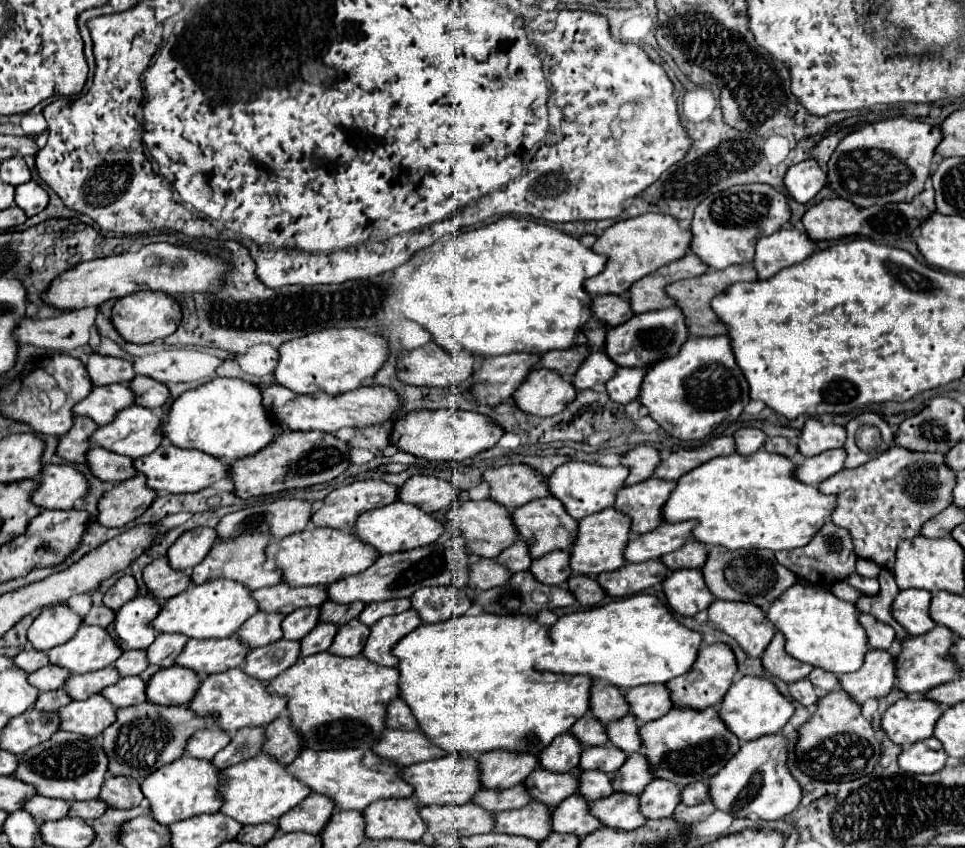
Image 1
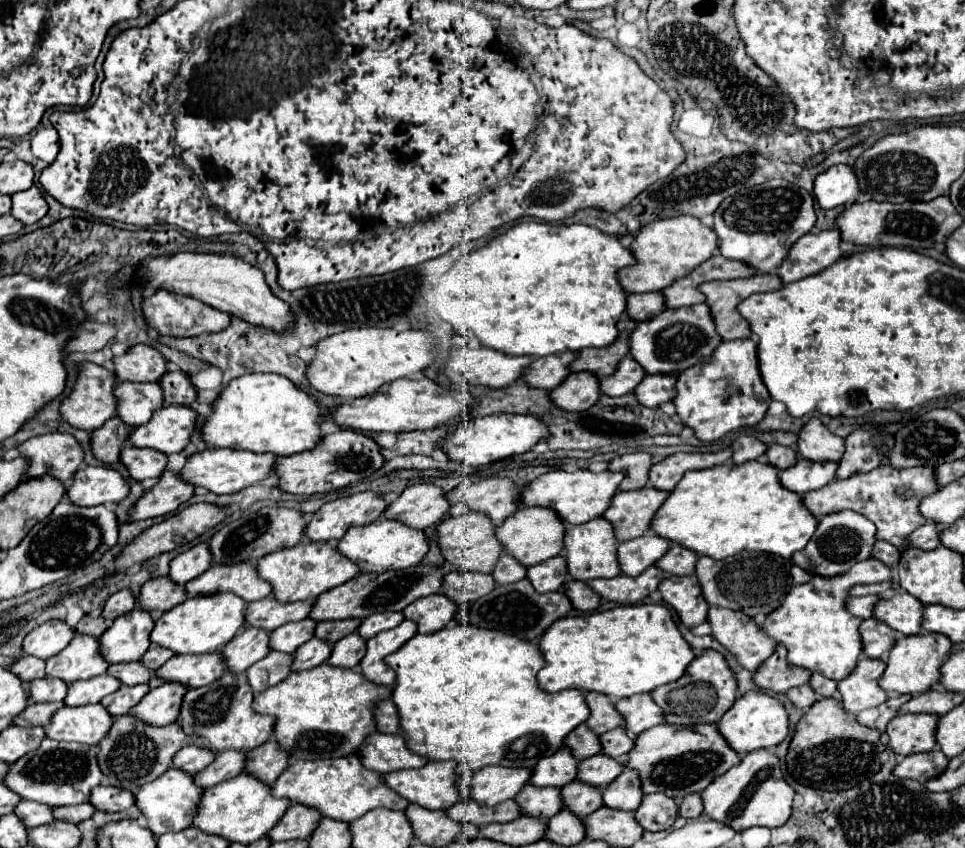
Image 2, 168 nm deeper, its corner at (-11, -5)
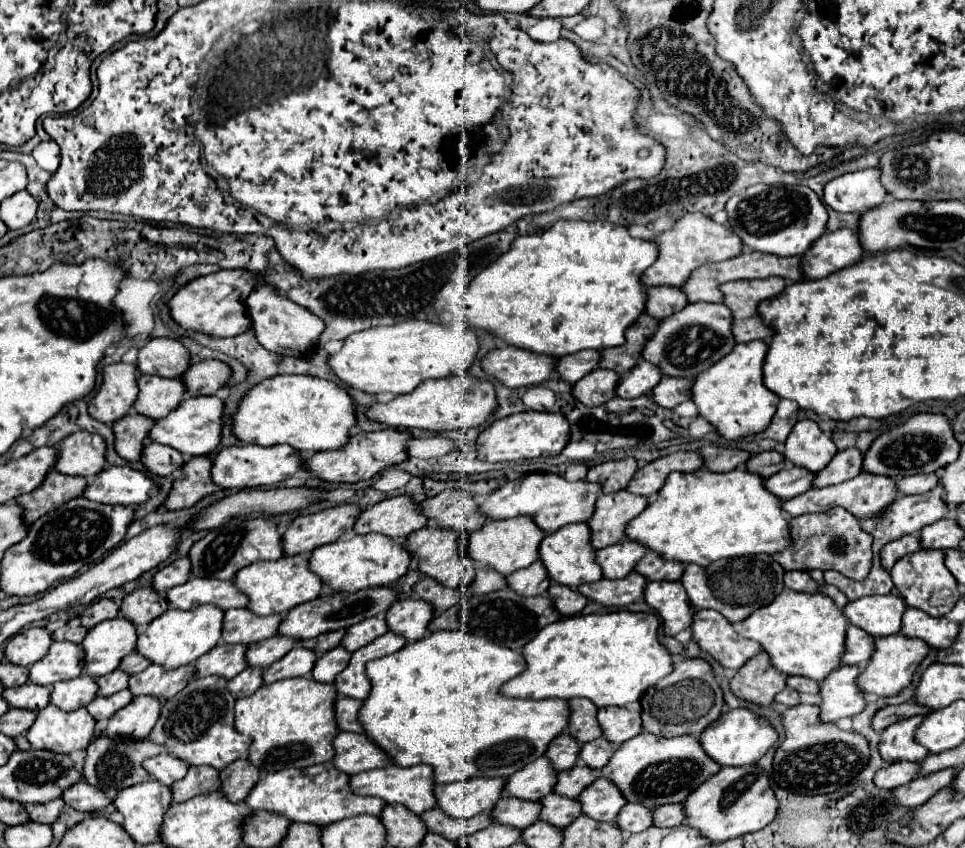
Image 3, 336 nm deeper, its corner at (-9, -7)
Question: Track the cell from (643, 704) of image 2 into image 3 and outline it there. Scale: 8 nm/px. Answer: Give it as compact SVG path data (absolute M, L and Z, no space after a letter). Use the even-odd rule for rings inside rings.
M600 708L598 724L602 728L604 738L616 746L642 732L640 714L628 708Z

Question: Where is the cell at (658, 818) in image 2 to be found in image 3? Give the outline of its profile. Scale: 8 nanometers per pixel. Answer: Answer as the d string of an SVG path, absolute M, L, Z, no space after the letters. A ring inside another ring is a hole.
M624 804L622 812L618 812L618 820L614 822L622 832L642 832L652 826L652 810L642 804Z

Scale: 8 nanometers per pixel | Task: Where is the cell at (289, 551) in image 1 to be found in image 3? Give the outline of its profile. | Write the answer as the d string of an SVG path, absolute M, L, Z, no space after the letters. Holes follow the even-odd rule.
M284 556L274 562L252 562L250 566L244 566L236 572L236 588L248 596L248 610L258 616L270 616L270 614L282 614L290 608L310 602L320 596L322 580L314 576L314 572L308 570L308 558L306 556Z

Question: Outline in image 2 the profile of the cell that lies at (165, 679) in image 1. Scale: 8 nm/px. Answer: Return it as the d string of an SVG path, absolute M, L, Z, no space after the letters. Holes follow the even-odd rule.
M164 682L162 686L150 690L130 714L148 724L166 726L180 716L180 702L186 692L188 690L184 690L184 686L176 686L176 682Z

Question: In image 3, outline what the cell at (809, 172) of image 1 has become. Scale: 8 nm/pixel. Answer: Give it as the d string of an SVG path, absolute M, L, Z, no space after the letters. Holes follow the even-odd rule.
M878 168L844 174L830 180L824 188L824 202L836 212L864 214L890 200L884 184L880 182Z

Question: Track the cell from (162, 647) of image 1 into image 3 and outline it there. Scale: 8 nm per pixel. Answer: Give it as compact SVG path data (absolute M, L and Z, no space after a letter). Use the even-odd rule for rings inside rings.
M132 652L130 656L124 656L122 658L122 664L118 666L118 670L122 670L122 672L126 672L126 674L138 674L138 672L142 672L144 668L148 668L150 666L150 662L146 660L146 658L142 658L140 654L136 654L136 652Z

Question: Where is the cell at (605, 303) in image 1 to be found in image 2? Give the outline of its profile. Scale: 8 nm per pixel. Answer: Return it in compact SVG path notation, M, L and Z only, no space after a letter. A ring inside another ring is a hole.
M648 292L648 294L628 294L626 314L634 322L642 322L648 318L658 316L664 310L662 292Z

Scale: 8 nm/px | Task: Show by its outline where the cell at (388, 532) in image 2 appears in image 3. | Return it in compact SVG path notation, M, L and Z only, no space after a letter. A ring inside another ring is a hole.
M366 534L366 536L352 536L340 538L332 544L318 546L308 560L310 572L322 578L326 586L326 594L336 592L358 592L376 586L390 586L400 576L406 574L412 556L408 556L406 548L382 534Z

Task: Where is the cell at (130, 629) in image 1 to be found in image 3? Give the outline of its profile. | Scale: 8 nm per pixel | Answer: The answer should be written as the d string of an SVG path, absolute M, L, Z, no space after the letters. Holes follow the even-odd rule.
M118 616L96 624L80 644L84 648L82 674L98 678L116 670L120 660L134 652L136 638L136 628L126 618Z

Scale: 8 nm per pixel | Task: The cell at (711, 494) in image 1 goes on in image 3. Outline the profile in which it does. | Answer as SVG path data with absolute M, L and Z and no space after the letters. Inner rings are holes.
M700 468L692 474L672 472L666 478L666 484L658 490L656 498L644 508L638 518L630 520L626 526L626 536L634 542L640 542L648 550L658 552L664 560L676 560L682 564L698 564L706 568L708 564L720 558L748 556L748 554L776 554L786 548L790 540L788 522L782 518L780 500L766 492L762 478L750 472L732 470L726 474L712 474L706 468Z

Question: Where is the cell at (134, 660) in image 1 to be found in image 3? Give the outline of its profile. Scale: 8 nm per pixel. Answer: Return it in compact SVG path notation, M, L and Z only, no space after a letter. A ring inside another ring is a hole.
M110 672L106 676L100 676L96 682L98 682L98 692L96 696L112 696L124 688L128 688L128 674L126 672Z

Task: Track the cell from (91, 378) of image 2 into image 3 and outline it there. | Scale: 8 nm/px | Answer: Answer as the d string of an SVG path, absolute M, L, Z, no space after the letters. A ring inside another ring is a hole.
M112 364L104 368L104 382L88 406L92 418L112 424L126 416L138 396L138 366L136 364Z

